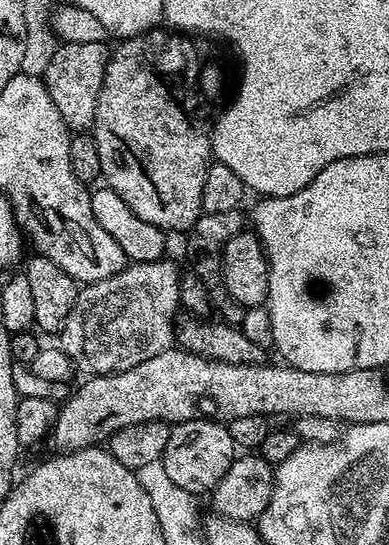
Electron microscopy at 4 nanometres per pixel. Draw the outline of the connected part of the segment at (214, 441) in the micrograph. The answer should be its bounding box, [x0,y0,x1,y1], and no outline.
[161,419,236,497]

